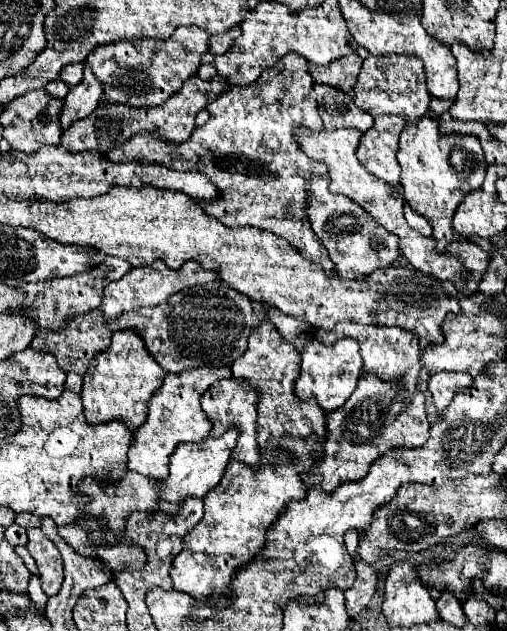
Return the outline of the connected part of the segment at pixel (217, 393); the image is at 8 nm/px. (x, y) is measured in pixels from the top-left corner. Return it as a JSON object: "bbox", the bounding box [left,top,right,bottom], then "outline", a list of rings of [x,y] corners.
{"bbox":[201,379,259,465],"outline":[[[221,379],[221,381],[213,383],[201,399],[203,411],[207,413],[209,421],[213,423],[213,431],[211,431],[213,437],[223,435],[233,425],[239,427],[241,437],[239,437],[239,443],[233,451],[233,459],[243,461],[247,465],[257,465],[259,463],[259,457],[257,457],[257,429],[255,429],[255,425],[257,425],[257,405],[255,403],[257,403],[257,389],[253,389],[247,381],[237,381],[237,379]]]}

